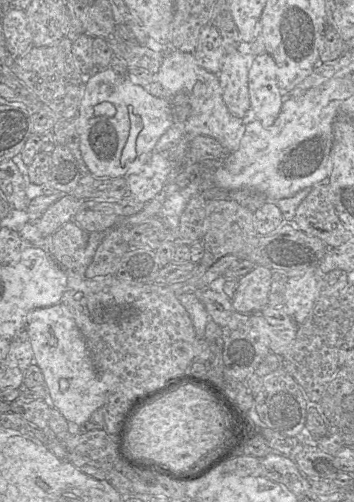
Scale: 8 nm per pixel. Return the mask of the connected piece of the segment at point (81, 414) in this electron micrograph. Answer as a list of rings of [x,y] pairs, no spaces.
[[[58,303],[32,310],[26,330],[34,354],[34,363],[40,368],[45,386],[56,408],[69,423],[83,425],[91,414],[107,404],[106,386],[98,377],[85,339],[73,317]]]

